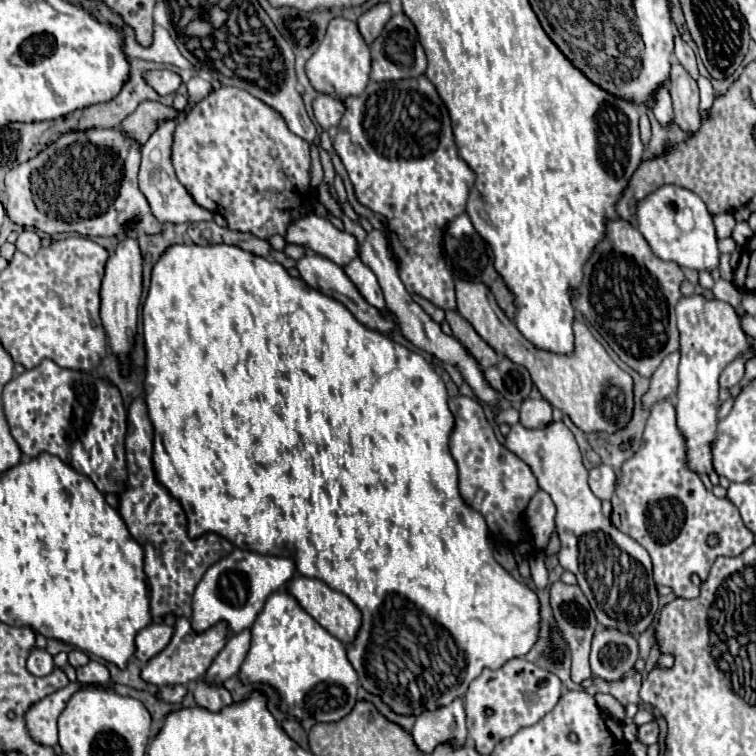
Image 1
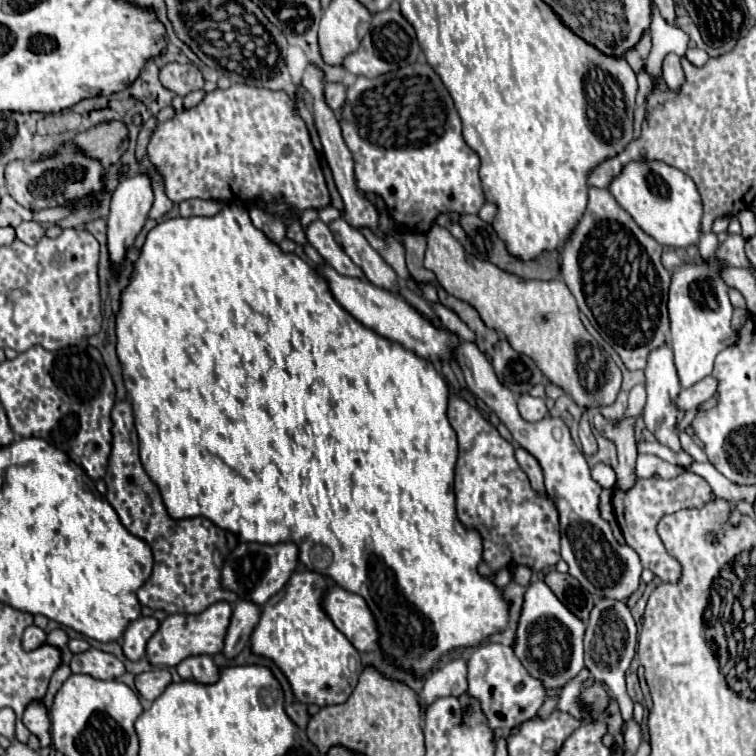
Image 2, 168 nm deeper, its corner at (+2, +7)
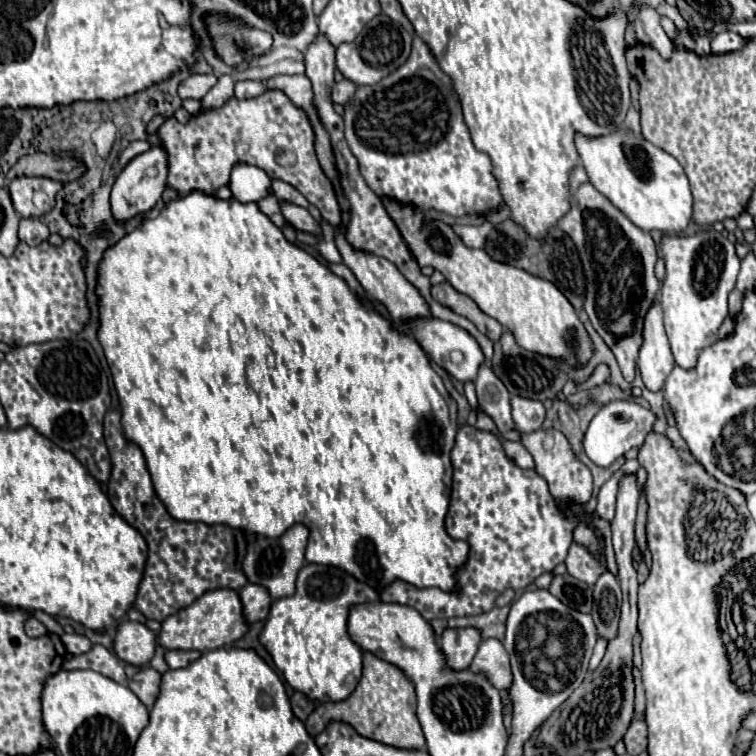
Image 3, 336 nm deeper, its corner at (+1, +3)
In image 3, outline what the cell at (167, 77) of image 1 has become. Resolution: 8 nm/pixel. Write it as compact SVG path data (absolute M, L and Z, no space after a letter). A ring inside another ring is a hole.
M191 75L179 85L181 99L201 99L217 83L215 75Z

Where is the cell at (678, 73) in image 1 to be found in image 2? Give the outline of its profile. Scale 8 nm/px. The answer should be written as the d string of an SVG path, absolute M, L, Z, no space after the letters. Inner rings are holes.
M670 53L666 59L664 59L664 81L668 85L668 89L672 93L678 93L678 89L682 89L684 85L684 69L682 69L682 63L680 63L680 57Z

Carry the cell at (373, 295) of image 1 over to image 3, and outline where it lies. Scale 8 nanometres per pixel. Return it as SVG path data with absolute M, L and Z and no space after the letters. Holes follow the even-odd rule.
M281 201L279 207L281 207L283 217L285 217L289 223L293 223L295 229L301 229L301 231L307 231L307 233L321 235L319 223L309 215L307 209L303 209L303 207L299 207L299 205L293 205L293 203L287 203L287 201Z

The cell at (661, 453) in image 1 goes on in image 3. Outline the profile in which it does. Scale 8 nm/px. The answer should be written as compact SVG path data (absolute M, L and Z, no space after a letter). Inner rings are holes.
M655 301L643 319L643 345L639 349L637 367L641 371L643 383L651 391L663 389L667 375L673 369L673 355L669 349L669 341L663 329L663 311Z

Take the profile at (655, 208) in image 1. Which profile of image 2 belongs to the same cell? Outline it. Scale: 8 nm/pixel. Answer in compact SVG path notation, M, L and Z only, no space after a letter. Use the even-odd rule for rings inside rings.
M634 161L610 183L614 199L626 209L638 227L666 247L698 245L702 235L702 199L694 181L682 171L660 161Z

